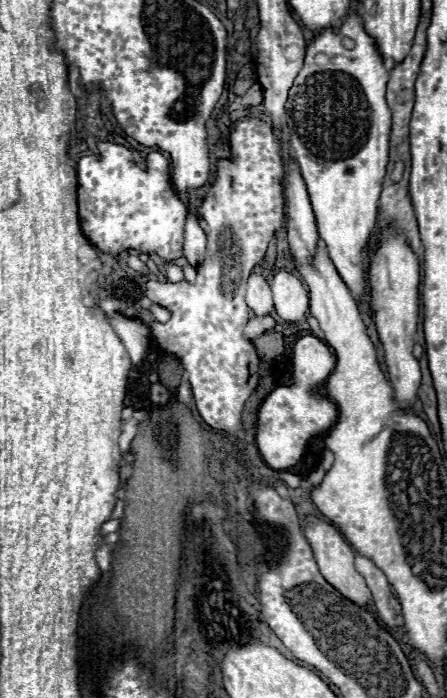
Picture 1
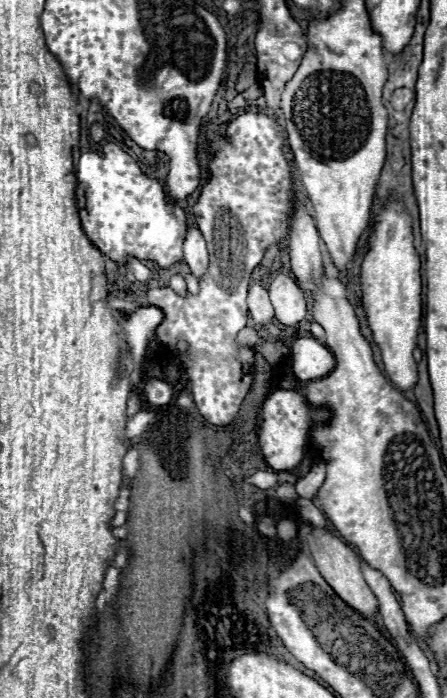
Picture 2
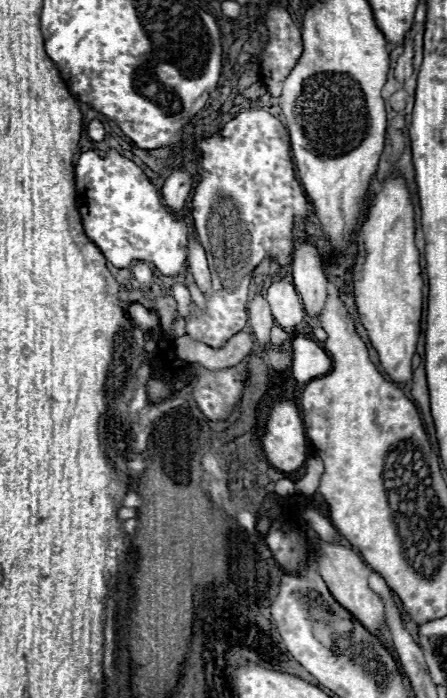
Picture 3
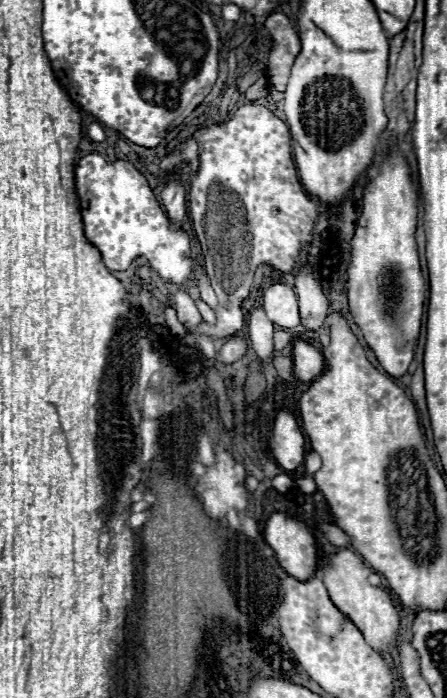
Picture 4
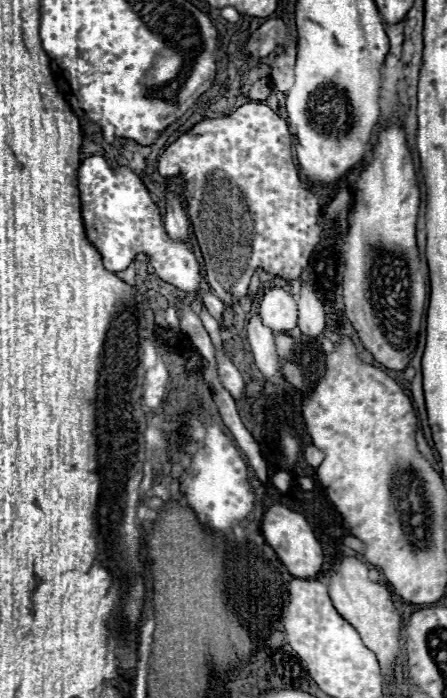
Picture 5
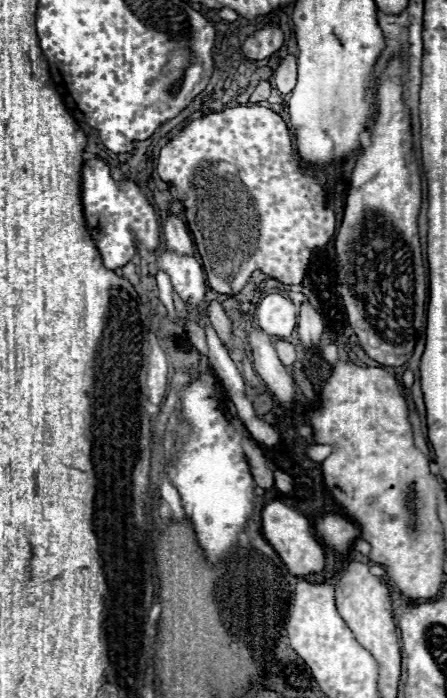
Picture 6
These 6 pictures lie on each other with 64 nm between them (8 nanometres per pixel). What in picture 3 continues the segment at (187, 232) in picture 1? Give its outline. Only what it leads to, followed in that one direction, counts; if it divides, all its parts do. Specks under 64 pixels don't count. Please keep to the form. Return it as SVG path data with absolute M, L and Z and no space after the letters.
M190 238L190 242L188 242L188 268L190 268L190 274L194 276L198 288L202 292L208 292L210 290L210 270L208 270L208 262L206 262L206 252L196 238Z

